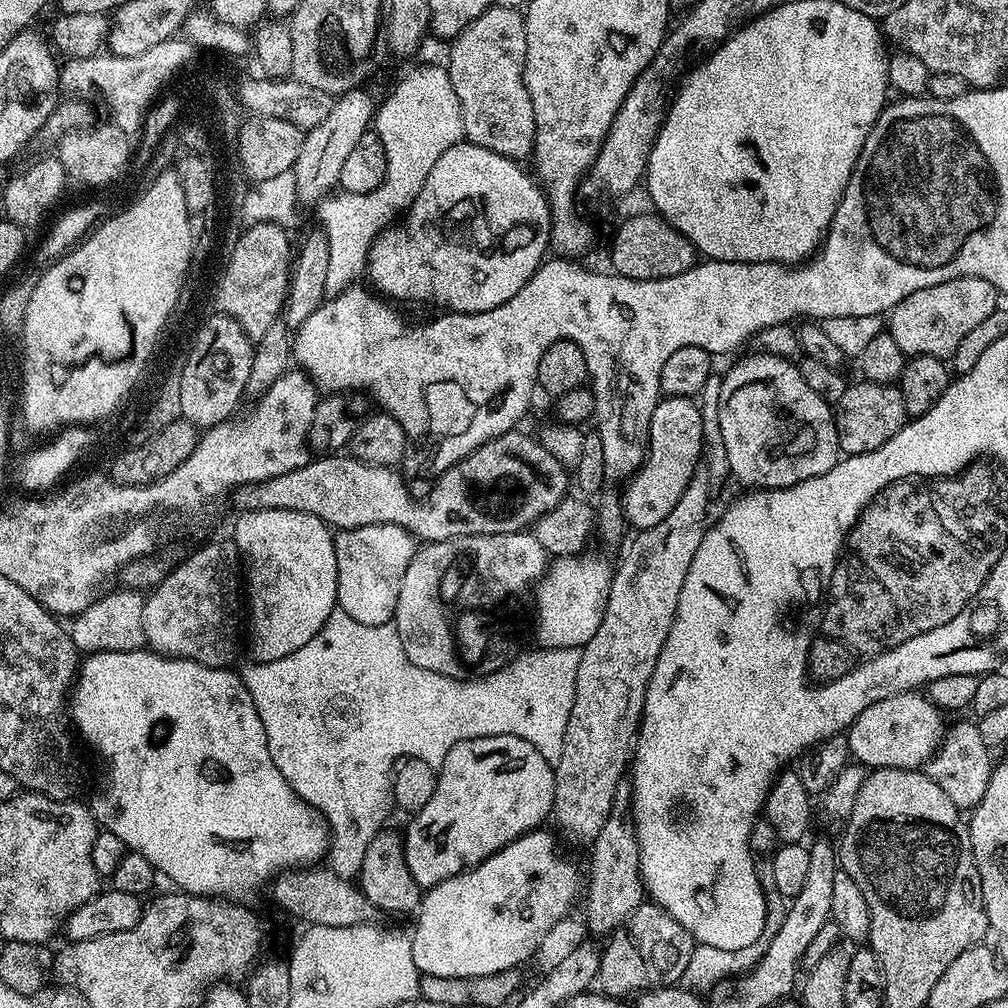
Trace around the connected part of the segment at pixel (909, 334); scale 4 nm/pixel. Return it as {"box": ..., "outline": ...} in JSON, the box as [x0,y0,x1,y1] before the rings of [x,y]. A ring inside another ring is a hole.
{"box":[890,276,998,358],"outline":[[[964,276],[961,280],[942,282],[906,297],[890,313],[890,335],[904,351],[905,357],[938,356],[951,358],[958,350],[958,342],[976,329],[985,318],[998,311],[998,293],[990,282],[980,276]]]}

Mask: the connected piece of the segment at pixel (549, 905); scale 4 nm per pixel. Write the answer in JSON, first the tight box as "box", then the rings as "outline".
{"box":[412,830,582,978],"outline":[[[533,830],[510,842],[489,860],[467,869],[459,876],[443,880],[429,889],[420,901],[416,932],[412,936],[414,966],[425,976],[438,978],[466,978],[489,976],[520,968],[535,957],[540,944],[569,915],[576,895],[581,895],[582,880],[576,868],[564,856],[556,853],[556,840],[545,830]]]}

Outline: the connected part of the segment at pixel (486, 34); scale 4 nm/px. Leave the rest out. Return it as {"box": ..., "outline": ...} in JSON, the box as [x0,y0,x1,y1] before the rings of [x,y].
{"box":[447,6,536,162],"outline":[[[493,6],[487,9],[451,43],[450,66],[447,67],[455,96],[463,114],[465,139],[473,146],[488,149],[517,162],[533,153],[536,141],[536,118],[533,103],[524,82],[526,34],[523,15],[510,8]]]}

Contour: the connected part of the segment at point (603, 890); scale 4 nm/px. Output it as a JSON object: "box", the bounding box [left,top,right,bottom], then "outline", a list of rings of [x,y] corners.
{"box":[586,807,646,934],"outline":[[[617,807],[612,816],[602,826],[602,830],[591,841],[592,881],[587,881],[588,916],[586,928],[589,933],[611,934],[627,920],[632,911],[645,903],[646,889],[640,874],[640,847],[636,841],[636,829],[630,819],[627,807]]]}

